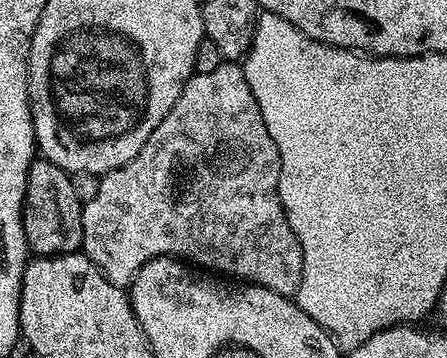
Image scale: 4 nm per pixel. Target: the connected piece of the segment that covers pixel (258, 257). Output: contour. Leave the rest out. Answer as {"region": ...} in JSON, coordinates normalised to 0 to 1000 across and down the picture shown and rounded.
{"region":[[[497,173],[481,196],[441,201],[414,235],[409,263],[400,263],[391,296],[383,296],[383,307],[365,330],[365,341],[356,341],[356,352],[347,352],[347,363],[338,374],[338,385],[329,385],[320,419],[311,419],[311,430],[302,430],[302,441],[293,441],[293,453],[237,480],[219,500],[213,547],[190,564],[181,584],[186,615],[181,693],[188,712],[197,715],[199,726],[251,793],[273,799],[286,796],[295,785],[298,768],[342,718],[383,715],[407,732],[421,732],[425,740],[474,754],[485,765],[510,765],[539,788],[577,793],[582,804],[595,804],[626,827],[662,830],[669,788],[678,777],[678,698],[669,687],[669,665],[660,654],[660,642],[651,642],[651,631],[642,620],[642,598],[633,587],[624,553],[620,522],[624,520],[626,461],[629,433],[615,408],[615,385],[606,385],[606,374],[597,374],[597,341],[588,341],[588,318],[579,318],[579,285],[570,285],[570,263],[562,263],[562,240],[553,240],[546,187],[530,173]]]}

